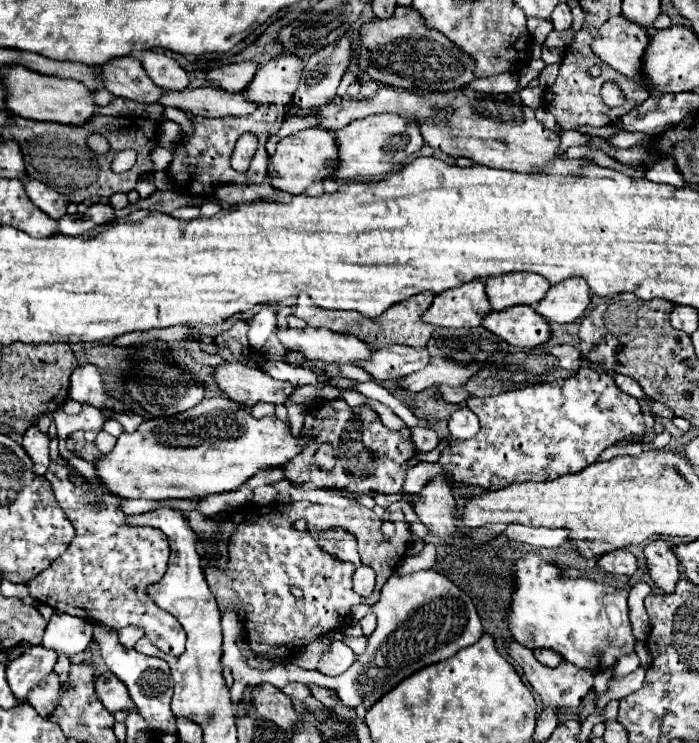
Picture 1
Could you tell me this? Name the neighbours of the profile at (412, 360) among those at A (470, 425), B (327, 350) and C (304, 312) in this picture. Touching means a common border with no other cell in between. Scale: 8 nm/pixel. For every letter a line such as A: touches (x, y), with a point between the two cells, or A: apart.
A: apart
B: touches (368, 358)
C: touches (400, 344)

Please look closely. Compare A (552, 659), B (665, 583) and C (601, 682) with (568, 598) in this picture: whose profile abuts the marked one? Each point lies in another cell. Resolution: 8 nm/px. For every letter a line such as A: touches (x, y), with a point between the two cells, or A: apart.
A: touches (551, 650)
B: apart
C: touches (603, 670)

